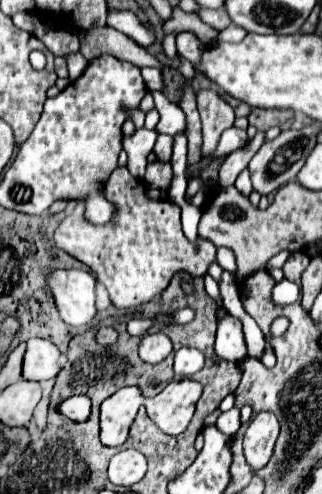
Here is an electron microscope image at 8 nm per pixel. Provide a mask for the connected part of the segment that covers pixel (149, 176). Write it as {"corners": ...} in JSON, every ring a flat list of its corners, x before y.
{"corners":[[168,162,148,164,146,174,144,174,144,182,150,188,158,188,158,190,166,192,170,188,170,182,172,182,172,166]]}

